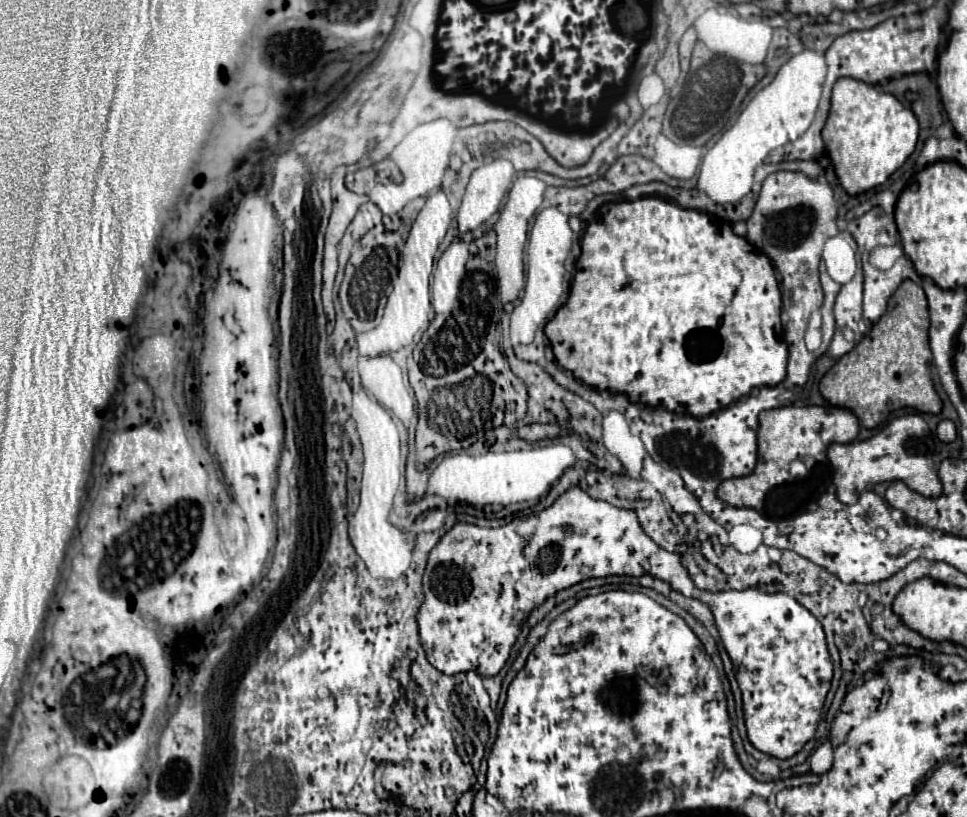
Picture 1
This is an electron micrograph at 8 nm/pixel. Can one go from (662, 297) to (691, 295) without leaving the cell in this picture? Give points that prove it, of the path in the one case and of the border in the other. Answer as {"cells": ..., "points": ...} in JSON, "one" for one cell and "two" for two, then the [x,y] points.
{"cells":"one","points":[[677,297]]}

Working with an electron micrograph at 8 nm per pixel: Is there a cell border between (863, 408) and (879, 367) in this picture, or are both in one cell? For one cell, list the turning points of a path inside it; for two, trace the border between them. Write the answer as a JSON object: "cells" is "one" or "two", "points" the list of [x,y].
{"cells":"one","points":[[883,390]]}

